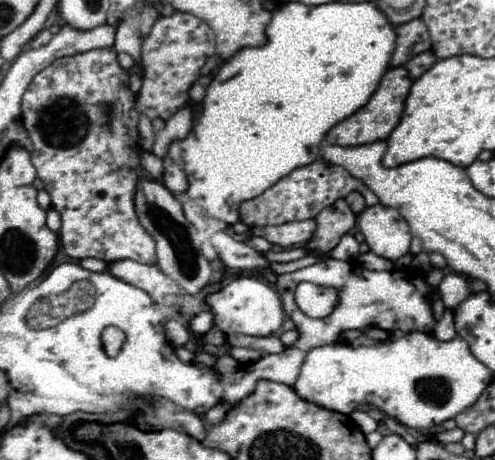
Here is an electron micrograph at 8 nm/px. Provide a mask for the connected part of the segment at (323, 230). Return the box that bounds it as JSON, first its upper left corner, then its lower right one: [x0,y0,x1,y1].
[307,200,355,252]

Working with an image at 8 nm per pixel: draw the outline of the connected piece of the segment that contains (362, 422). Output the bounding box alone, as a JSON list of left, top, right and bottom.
[351,410,378,435]

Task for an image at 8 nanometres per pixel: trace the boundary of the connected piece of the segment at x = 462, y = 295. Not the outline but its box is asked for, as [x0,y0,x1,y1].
[437,274,469,310]

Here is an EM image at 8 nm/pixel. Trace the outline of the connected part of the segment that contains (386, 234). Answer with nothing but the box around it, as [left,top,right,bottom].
[357,204,411,262]

